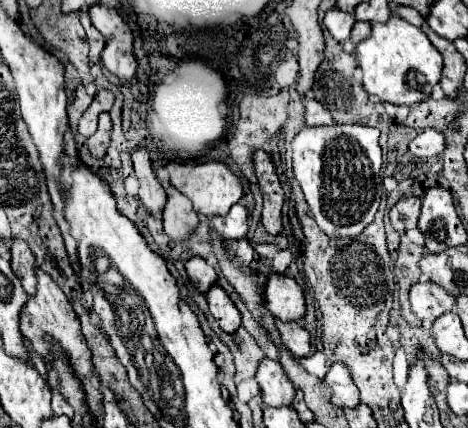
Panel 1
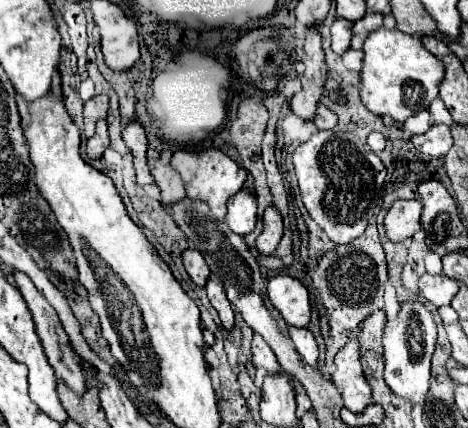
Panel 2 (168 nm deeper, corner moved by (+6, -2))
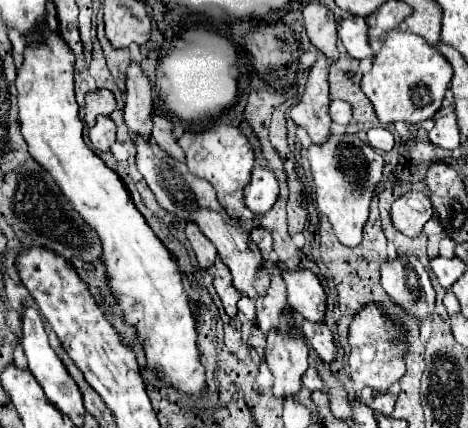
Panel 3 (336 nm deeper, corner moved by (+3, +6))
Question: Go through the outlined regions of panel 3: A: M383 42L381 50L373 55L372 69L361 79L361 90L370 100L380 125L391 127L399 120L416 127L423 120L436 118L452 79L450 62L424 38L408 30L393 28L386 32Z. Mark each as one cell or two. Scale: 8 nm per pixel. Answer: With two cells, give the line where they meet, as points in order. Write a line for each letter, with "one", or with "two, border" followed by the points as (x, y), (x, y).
A: one

